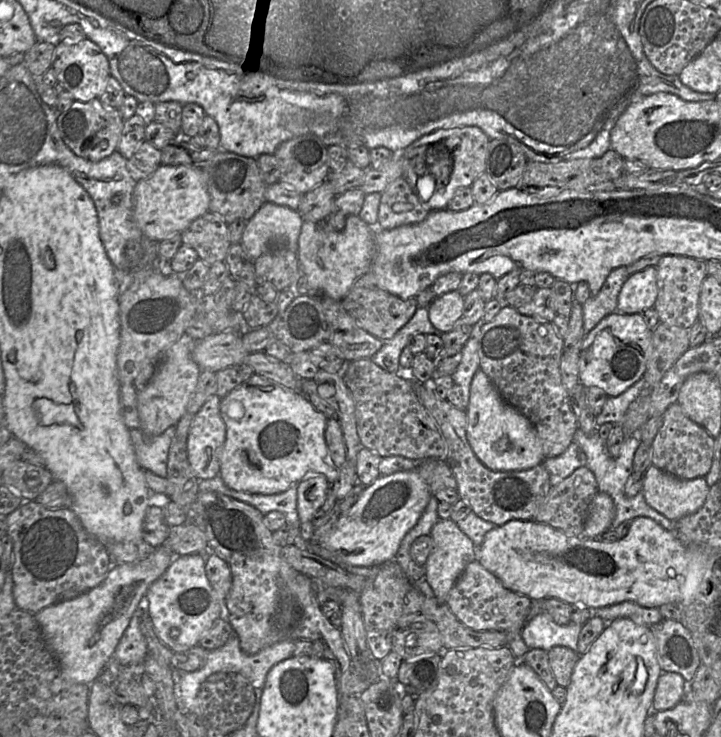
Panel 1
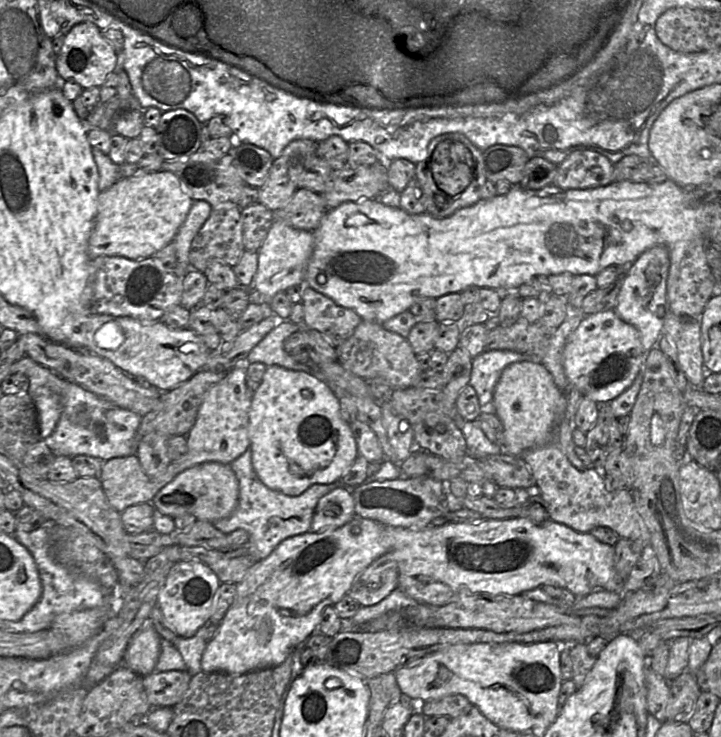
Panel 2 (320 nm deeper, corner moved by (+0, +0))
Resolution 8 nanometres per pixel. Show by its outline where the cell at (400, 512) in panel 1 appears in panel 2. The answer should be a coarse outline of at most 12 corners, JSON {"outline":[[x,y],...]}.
{"outline":[[355,517],[282,541],[237,584],[201,670],[280,665],[392,551]]}

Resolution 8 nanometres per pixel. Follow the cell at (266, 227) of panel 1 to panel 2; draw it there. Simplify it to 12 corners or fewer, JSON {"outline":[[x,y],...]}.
{"outline":[[276,217],[257,251],[252,301],[302,283],[312,231]]}

